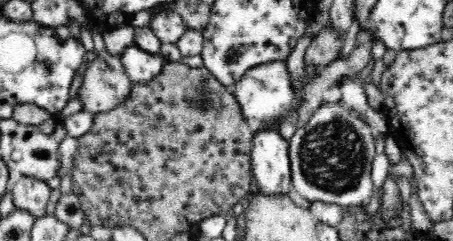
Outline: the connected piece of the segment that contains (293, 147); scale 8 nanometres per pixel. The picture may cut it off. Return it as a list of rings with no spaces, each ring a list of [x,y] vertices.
[[[341,100],[323,102],[318,111],[290,137],[292,187],[306,201],[322,201],[342,207],[362,205],[375,190],[371,177],[376,155],[372,129],[360,115]]]

